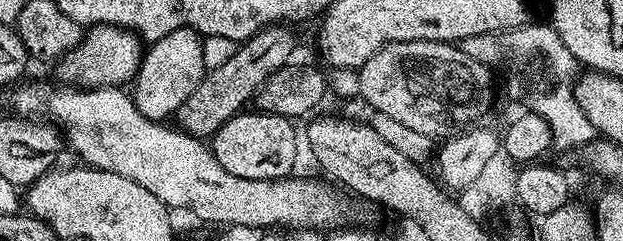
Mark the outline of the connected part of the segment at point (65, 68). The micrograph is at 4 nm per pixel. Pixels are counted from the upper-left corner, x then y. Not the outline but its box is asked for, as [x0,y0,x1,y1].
[54,26,144,90]

